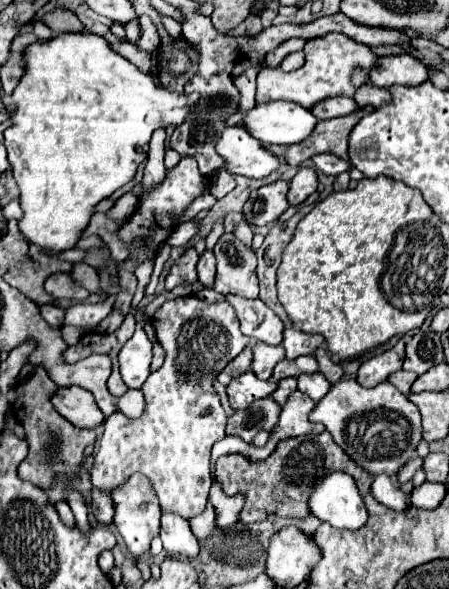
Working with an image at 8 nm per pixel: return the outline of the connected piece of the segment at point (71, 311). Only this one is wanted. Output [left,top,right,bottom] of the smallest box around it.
[63,295,115,329]

